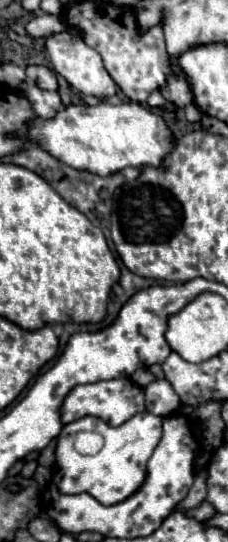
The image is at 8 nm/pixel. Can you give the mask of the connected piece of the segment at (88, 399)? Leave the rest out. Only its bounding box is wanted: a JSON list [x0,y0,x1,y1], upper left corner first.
[61,378,145,426]

